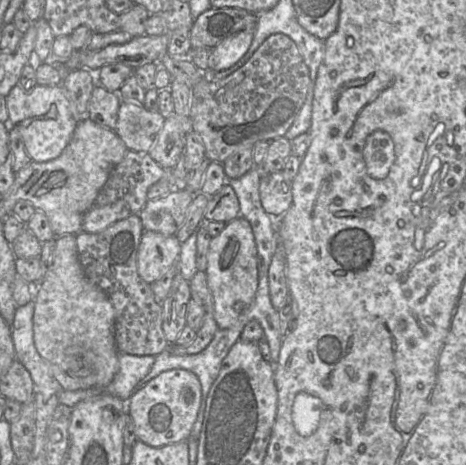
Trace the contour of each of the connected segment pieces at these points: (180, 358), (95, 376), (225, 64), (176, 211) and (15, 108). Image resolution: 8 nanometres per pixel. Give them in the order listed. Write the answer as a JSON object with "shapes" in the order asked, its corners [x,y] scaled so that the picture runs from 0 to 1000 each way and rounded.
{"shapes":[[[[528,673],[502,701],[468,710],[448,742],[414,763],[373,763],[361,753],[333,766],[333,778],[318,802],[290,832],[290,841],[348,800],[369,794],[395,794],[416,802],[431,826],[433,856],[470,806],[476,778],[498,744],[515,729],[524,703],[532,697],[536,673]]],[[[163,505],[118,512],[114,563],[73,643],[73,740],[135,839],[225,832],[253,798],[247,667],[230,634],[182,594],[167,555]]],[[[528,62],[491,77],[455,103],[448,146],[476,153],[494,146],[530,114],[545,75],[545,62]]],[[[373,406],[352,424],[318,430],[296,460],[309,497],[376,505],[397,473],[399,452],[418,417]]],[[[34,183],[11,213],[19,254],[9,265],[43,288],[69,348],[97,351],[124,340],[152,303],[167,269],[167,258],[152,241],[146,204],[131,183],[77,183],[62,194]]]]}

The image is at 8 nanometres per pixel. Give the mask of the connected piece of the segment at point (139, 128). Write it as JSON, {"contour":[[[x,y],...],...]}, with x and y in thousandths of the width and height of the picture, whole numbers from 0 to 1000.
{"contour":[[[260,215],[245,284],[275,323],[320,327],[350,275],[354,252],[290,217]]]}

